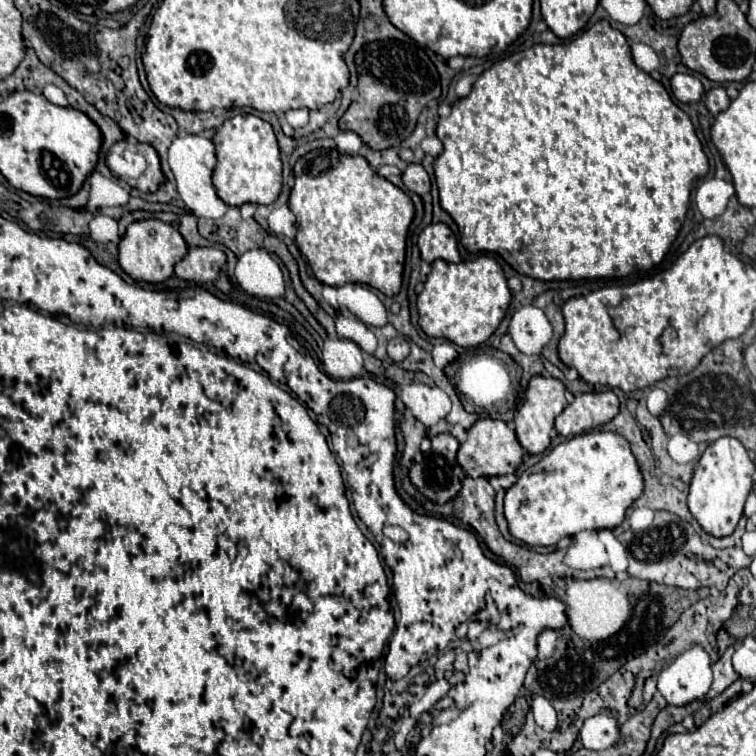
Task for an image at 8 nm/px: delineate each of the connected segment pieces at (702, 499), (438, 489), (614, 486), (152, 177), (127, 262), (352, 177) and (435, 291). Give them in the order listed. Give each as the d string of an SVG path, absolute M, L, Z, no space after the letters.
M721 437L713 441L699 459L695 467L691 489L689 489L689 511L699 521L703 531L713 537L727 537L735 531L741 515L743 505L753 489L753 475L755 463L749 459L747 449L735 437Z
M447 433L437 435L433 439L431 451L427 455L423 455L423 459L413 463L413 467L411 467L411 481L431 501L445 503L445 501L453 499L457 495L457 491L461 489L461 469L457 467L457 459L455 459L457 447L459 447L459 441L455 437L451 437Z
M589 431L575 435L543 457L541 463L523 471L505 493L505 517L509 531L531 547L553 547L563 537L585 529L613 529L623 523L625 511L643 495L643 473L629 447L629 441L613 431Z
M135 143L139 145L139 151L141 155L147 159L147 169L145 173L137 179L137 181L131 181L129 185L143 191L143 193L155 193L159 189L159 185L163 183L163 173L161 173L161 165L159 165L159 155L151 145L147 143Z
M159 219L135 221L127 227L127 233L119 243L119 265L131 279L157 285L157 283L167 281L169 277L173 277L175 265L187 255L187 249L189 249L189 245L185 243L183 235L175 227L171 227Z
M315 149L297 159L295 185L289 197L289 209L297 217L297 243L309 259L313 275L325 285L365 283L393 297L401 289L407 231L415 215L411 197L385 177L377 175L365 157L343 155L337 149Z
M481 255L461 263L437 259L431 267L433 269L417 299L421 329L429 337L449 339L461 347L475 347L489 339L511 303L511 291L501 265L493 257Z

